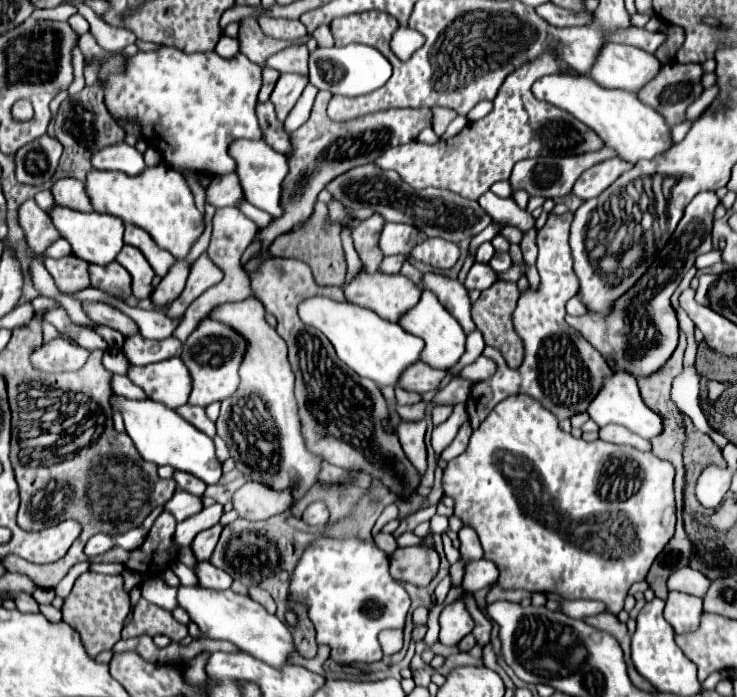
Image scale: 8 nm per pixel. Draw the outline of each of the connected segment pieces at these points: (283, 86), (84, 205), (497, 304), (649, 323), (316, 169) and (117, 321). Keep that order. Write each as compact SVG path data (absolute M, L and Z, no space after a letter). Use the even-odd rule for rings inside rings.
M282 73L270 101L276 107L276 115L280 121L284 121L290 113L290 109L294 107L294 103L298 101L298 97L302 95L304 87L308 85L308 77L300 75L300 73Z
M78 179L56 181L52 187L52 195L58 207L66 207L66 209L80 211L80 213L94 213L94 207L84 189L84 183L80 183Z
M499 280L490 289L482 291L480 299L472 305L472 321L482 331L486 345L500 349L512 369L520 367L524 361L524 343L522 343L520 335L516 333L514 323L512 323L512 313L516 309L519 296L517 283Z
M702 191L686 207L670 241L664 245L660 255L652 261L648 271L624 293L620 295L608 313L586 311L582 317L566 315L566 323L576 327L586 341L590 341L600 355L608 361L614 371L626 371L632 377L650 377L660 371L664 363L672 357L678 345L678 319L670 305L670 297L676 291L684 273L694 265L694 259L712 249L712 223L714 209L720 203L716 193Z
M320 91L316 95L310 119L292 133L292 143L296 143L296 155L288 157L290 173L284 181L284 219L274 219L270 227L262 229L258 233L258 239L262 241L262 247L266 249L278 235L292 229L296 223L304 221L312 215L314 203L318 193L326 187L328 181L334 179L334 175L342 175L344 171L350 171L352 167L372 163L374 155L384 153L388 147L388 135L390 135L390 147L414 141L416 135L430 125L432 113L430 109L388 109L380 113L368 113L364 117L356 117L350 121L332 121L326 113L330 95L328 91Z
M82 301L82 309L92 321L106 325L106 327L112 327L112 329L120 331L124 337L138 333L138 325L128 315L124 315L122 311L118 311L112 305L106 305L100 301Z

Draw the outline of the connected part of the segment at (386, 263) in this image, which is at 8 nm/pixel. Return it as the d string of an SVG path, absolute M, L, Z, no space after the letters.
M394 255L394 257L384 257L382 263L380 263L380 273L386 273L386 275L394 275L400 271L402 263L404 263L404 255Z

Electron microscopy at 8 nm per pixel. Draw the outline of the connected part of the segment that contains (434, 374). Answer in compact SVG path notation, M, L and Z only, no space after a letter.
M416 363L408 367L408 371L404 371L404 379L400 379L400 387L422 395L428 391L436 391L444 377L446 377L444 369L434 369L426 363Z

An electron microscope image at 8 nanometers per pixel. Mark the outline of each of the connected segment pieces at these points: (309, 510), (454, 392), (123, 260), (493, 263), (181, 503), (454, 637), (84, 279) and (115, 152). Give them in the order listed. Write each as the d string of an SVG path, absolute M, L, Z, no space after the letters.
M314 501L306 507L302 519L308 523L308 525L324 525L328 521L328 507L324 501Z
M454 375L452 381L438 391L438 395L434 397L434 405L456 405L456 403L466 403L470 389L472 389L474 381L464 379L460 375Z
M124 245L124 251L120 251L118 259L116 259L132 277L132 293L138 299L144 299L150 295L152 289L152 279L154 279L154 271L150 267L150 263L146 261L146 257L140 253L140 249L132 247L132 245Z
M495 253L489 262L492 269L498 273L505 272L512 265L512 259L509 253Z
M176 491L176 495L164 505L166 511L170 511L176 519L188 519L192 515L196 515L202 509L202 501L194 495L188 495L184 491Z
M460 599L448 603L440 613L440 641L444 645L456 645L464 635L474 629L474 619L466 611Z
M70 255L64 259L46 259L46 269L54 277L56 287L62 293L74 293L90 285L86 267L88 263L84 263L76 255Z
M118 143L116 147L108 147L104 151L98 151L96 157L92 157L94 169L106 169L106 171L122 171L126 175L140 175L148 167L144 163L144 155L126 143Z

